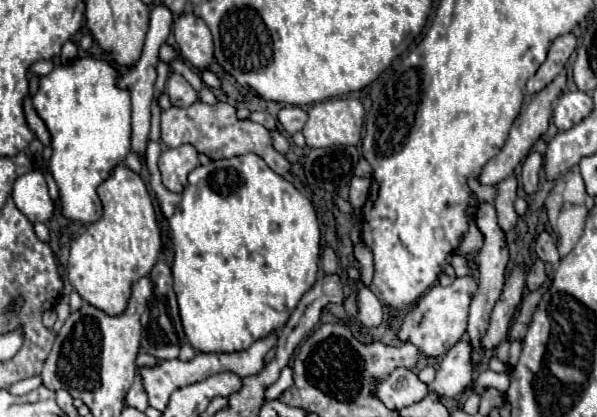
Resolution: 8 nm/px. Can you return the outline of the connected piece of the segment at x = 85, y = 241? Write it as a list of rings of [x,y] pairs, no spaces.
[[[126,164],[112,168],[112,174],[98,186],[98,196],[104,214],[98,222],[90,224],[84,234],[72,240],[66,276],[88,304],[118,316],[128,304],[132,284],[148,276],[156,264],[162,240],[148,188],[140,174],[132,172]]]

